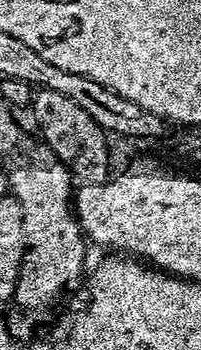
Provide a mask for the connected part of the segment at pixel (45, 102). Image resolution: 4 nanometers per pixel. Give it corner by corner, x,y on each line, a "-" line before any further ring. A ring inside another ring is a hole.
37,88
32,93
31,109
33,108
33,120
37,123
40,139
51,148
58,158
69,168
72,175
78,181
86,184
100,184
102,180
108,180
109,172
109,144
105,129
101,128
79,106
79,102
71,102
67,94
59,94
59,90
50,88

